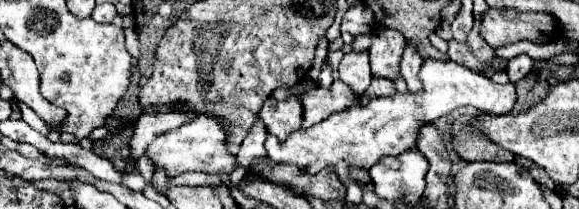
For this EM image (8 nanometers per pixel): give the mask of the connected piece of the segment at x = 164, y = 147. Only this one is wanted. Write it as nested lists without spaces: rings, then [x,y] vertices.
[[[200,115],[196,121],[182,125],[180,129],[168,131],[160,137],[156,137],[146,153],[154,161],[156,167],[166,167],[166,173],[170,177],[176,177],[186,171],[202,171],[202,173],[232,173],[238,167],[236,155],[228,151],[228,131],[214,115]]]

